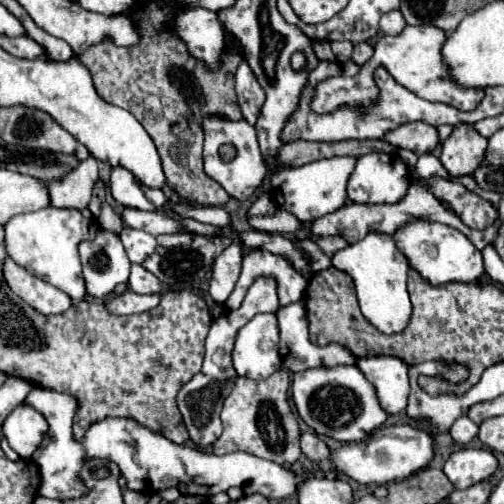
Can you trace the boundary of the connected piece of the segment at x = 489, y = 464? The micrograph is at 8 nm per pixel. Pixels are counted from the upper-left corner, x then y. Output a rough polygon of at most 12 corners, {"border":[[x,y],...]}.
{"border":[[459,449],[443,471],[455,489],[489,479],[499,467],[489,449]]}

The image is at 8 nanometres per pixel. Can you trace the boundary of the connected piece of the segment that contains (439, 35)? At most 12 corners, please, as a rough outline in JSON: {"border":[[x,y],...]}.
{"border":[[407,25],[377,39],[361,67],[379,66],[427,101],[473,111],[481,89],[459,89],[441,63],[445,31]]}

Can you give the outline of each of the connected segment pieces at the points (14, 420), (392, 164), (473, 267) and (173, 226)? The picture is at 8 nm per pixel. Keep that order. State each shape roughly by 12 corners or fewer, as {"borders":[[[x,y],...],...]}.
{"borders":[[[27,403],[11,411],[3,435],[23,459],[47,437],[47,419]],[[399,157],[357,159],[347,195],[355,203],[395,203],[407,193]],[[411,219],[393,233],[433,287],[471,283],[481,251],[449,225]],[[123,209],[125,227],[143,229],[151,235],[181,233],[175,219]]]}

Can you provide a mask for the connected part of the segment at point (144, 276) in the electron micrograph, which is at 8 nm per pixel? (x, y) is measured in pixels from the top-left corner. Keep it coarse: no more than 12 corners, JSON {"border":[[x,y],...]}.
{"border":[[131,265],[129,289],[159,293],[161,283],[143,265]]}

